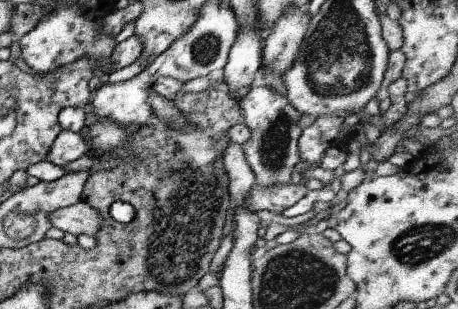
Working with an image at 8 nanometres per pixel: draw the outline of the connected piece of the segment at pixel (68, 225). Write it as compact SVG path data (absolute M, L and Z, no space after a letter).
M81 200L65 208L59 208L47 216L49 216L47 220L51 226L75 236L79 234L94 236L100 226L98 213Z

